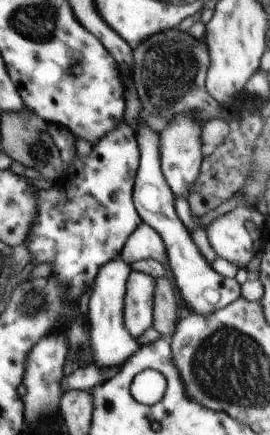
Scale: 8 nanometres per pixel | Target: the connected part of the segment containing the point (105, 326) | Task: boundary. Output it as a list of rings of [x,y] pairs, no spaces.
[[[121,257],[108,261],[100,267],[92,286],[92,300],[90,300],[88,314],[92,324],[92,352],[94,360],[100,368],[122,366],[128,357],[139,350],[141,344],[125,329],[123,321],[123,306],[126,283],[131,269],[130,265]]]

